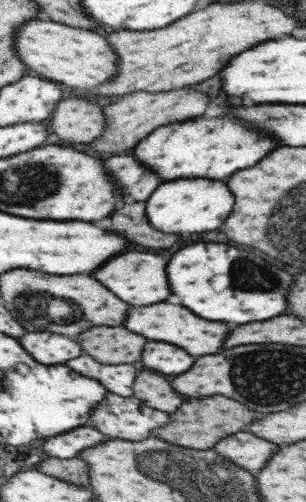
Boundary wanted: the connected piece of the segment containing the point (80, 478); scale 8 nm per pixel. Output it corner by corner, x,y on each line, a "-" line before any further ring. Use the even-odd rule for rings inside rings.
48,456
42,461
38,471
56,479
66,480
68,483
76,484
77,486
89,485
88,464
78,456
70,459

